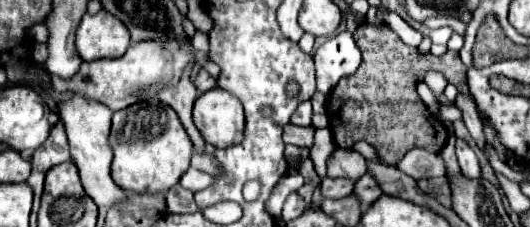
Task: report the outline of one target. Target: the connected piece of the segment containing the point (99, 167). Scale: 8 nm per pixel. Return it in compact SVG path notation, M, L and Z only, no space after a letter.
M71 93L71 99L67 101L57 101L59 105L59 117L65 123L65 133L69 139L69 149L71 149L71 159L79 169L81 183L89 197L99 205L99 207L111 207L117 205L121 199L125 199L125 191L115 185L111 179L111 147L109 147L109 129L111 129L111 115L113 111L99 103L93 101L79 93Z

